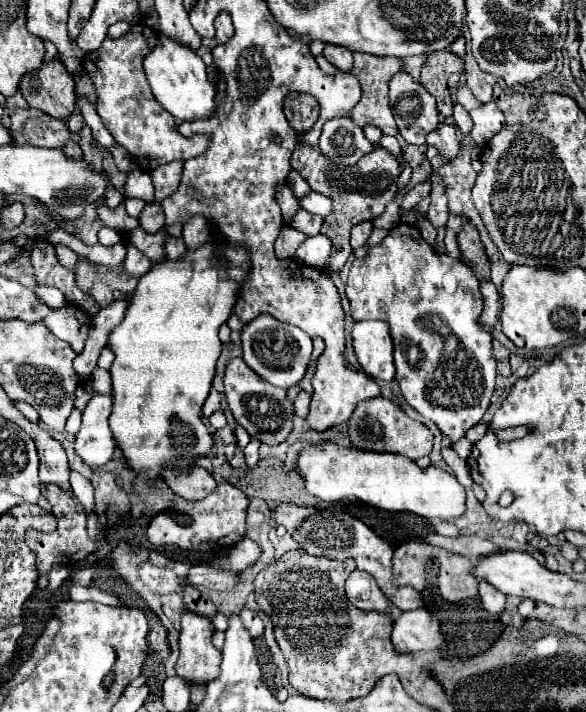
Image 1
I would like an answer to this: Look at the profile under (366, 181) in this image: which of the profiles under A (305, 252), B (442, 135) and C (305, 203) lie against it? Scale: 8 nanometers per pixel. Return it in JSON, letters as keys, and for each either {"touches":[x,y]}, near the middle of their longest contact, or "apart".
{"A":{"touches":[330,248]},"B":"apart","C":{"touches":[325,196]}}

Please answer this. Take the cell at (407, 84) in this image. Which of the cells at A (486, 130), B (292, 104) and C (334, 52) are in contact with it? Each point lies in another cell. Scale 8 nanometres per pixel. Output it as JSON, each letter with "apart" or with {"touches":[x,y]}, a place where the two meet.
{"A":"apart","B":"apart","C":"apart"}

